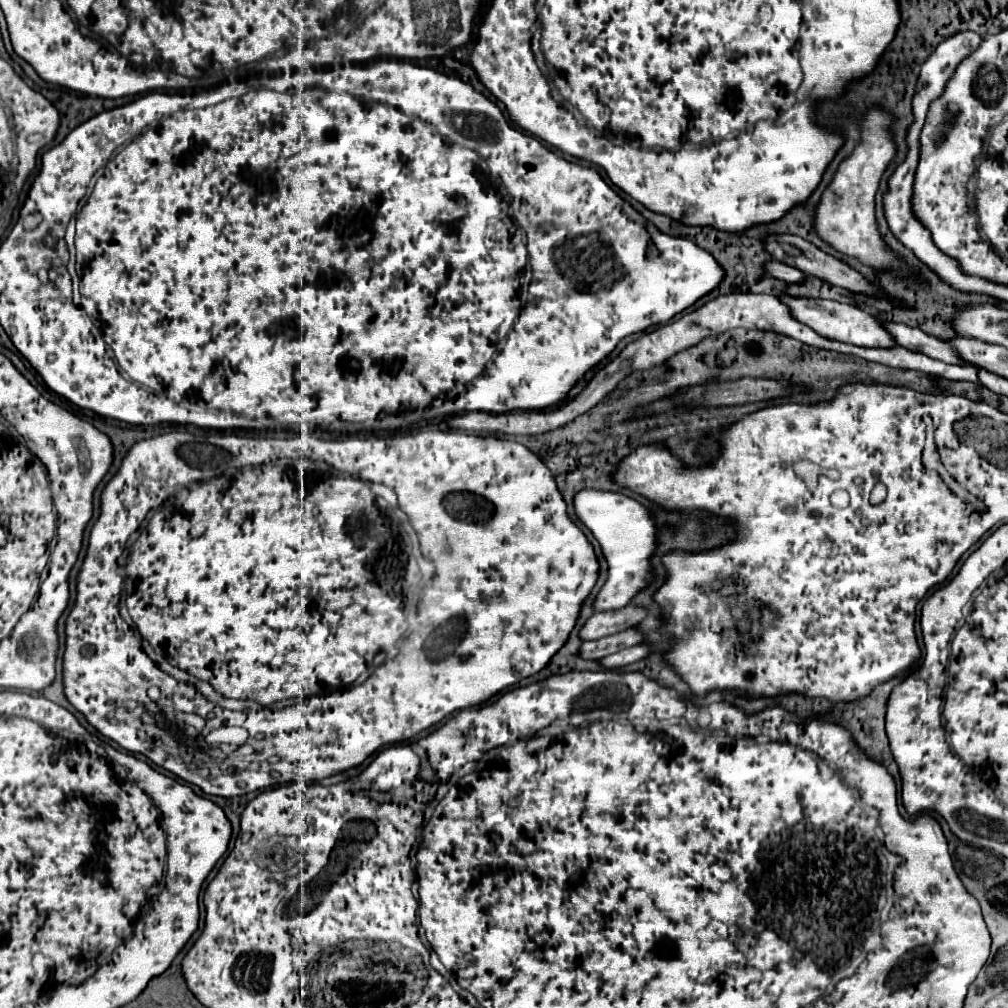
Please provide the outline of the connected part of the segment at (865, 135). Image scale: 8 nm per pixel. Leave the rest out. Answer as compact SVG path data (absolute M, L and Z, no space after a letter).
M871 109L865 115L865 119L861 121L861 129L863 129L861 143L857 145L853 155L839 165L833 177L833 183L825 189L821 197L821 203L817 207L817 217L815 217L817 233L833 249L883 271L895 271L903 267L901 259L897 259L883 243L875 223L875 191L879 187L879 179L885 167L895 155L895 145L891 143L887 133L887 127L891 125L891 121L893 121L891 115L879 109Z

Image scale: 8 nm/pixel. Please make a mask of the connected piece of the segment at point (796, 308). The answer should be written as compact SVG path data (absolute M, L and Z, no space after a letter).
M781 297L791 309L793 309L793 317L797 317L797 321L809 325L813 331L821 333L823 337L835 339L835 341L843 341L849 345L857 345L857 347L869 347L869 349L893 349L897 347L897 341L893 339L893 335L883 327L883 323L853 307L853 305L845 305L845 303L837 303L837 301L823 301L823 299L791 299L791 297Z

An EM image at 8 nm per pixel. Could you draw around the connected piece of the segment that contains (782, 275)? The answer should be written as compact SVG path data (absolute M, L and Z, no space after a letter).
M771 261L771 265L767 267L767 271L773 277L777 277L777 279L781 279L785 283L803 283L807 279L807 275L801 273L799 269L793 269L793 267L789 267L785 263L779 263L779 261Z

